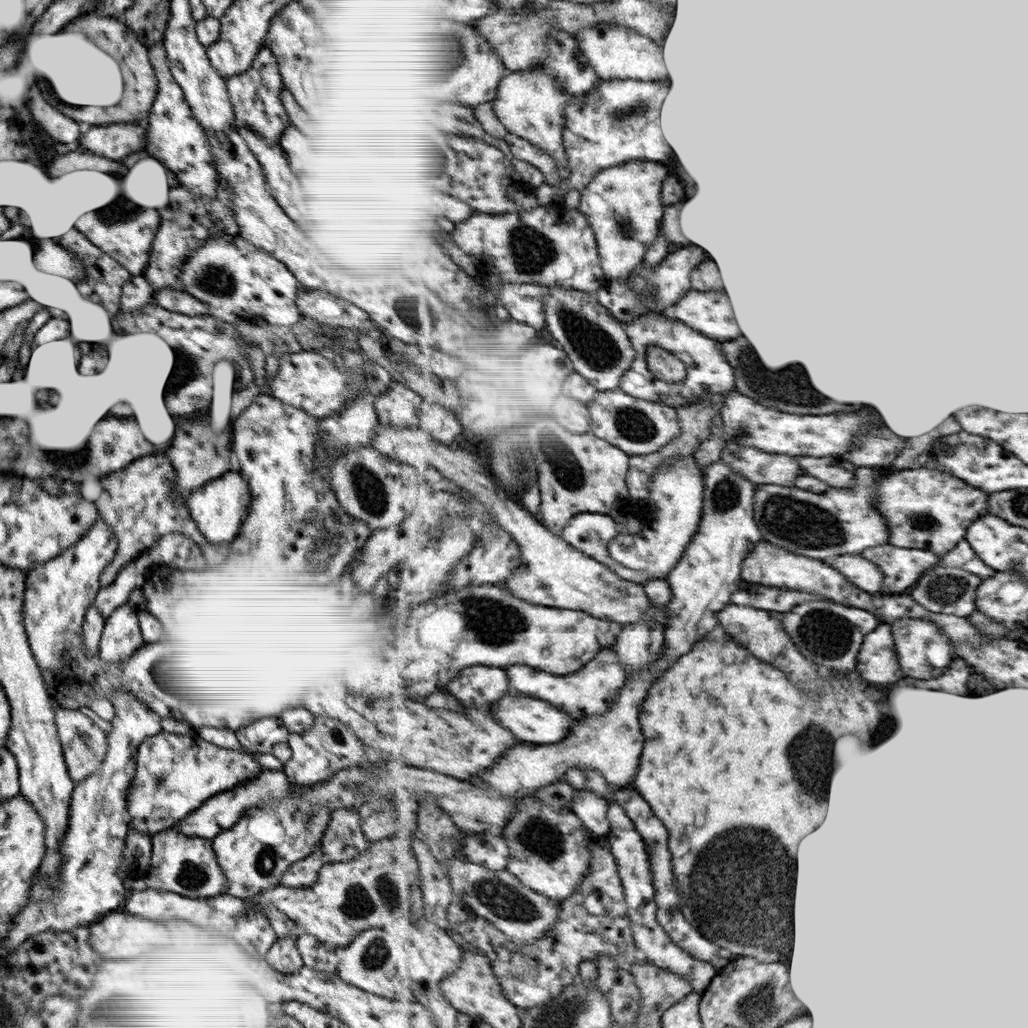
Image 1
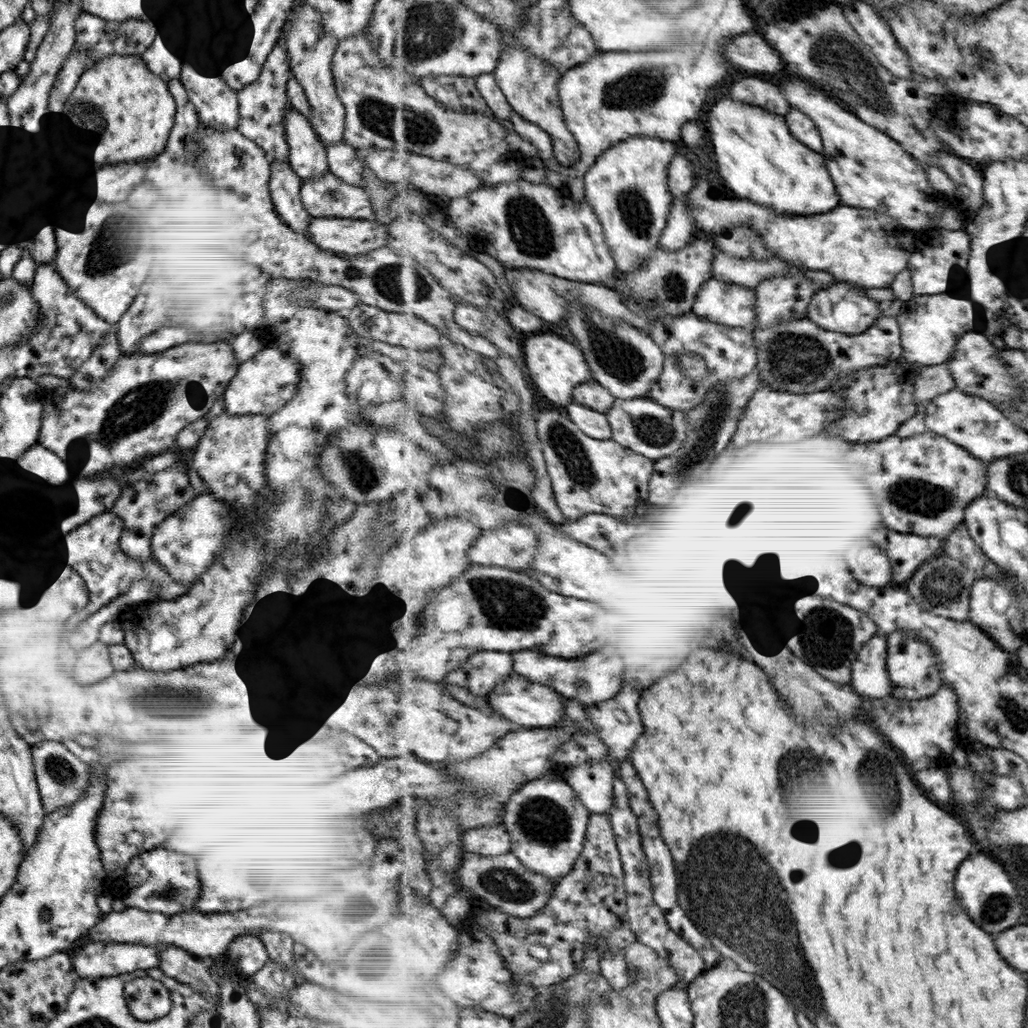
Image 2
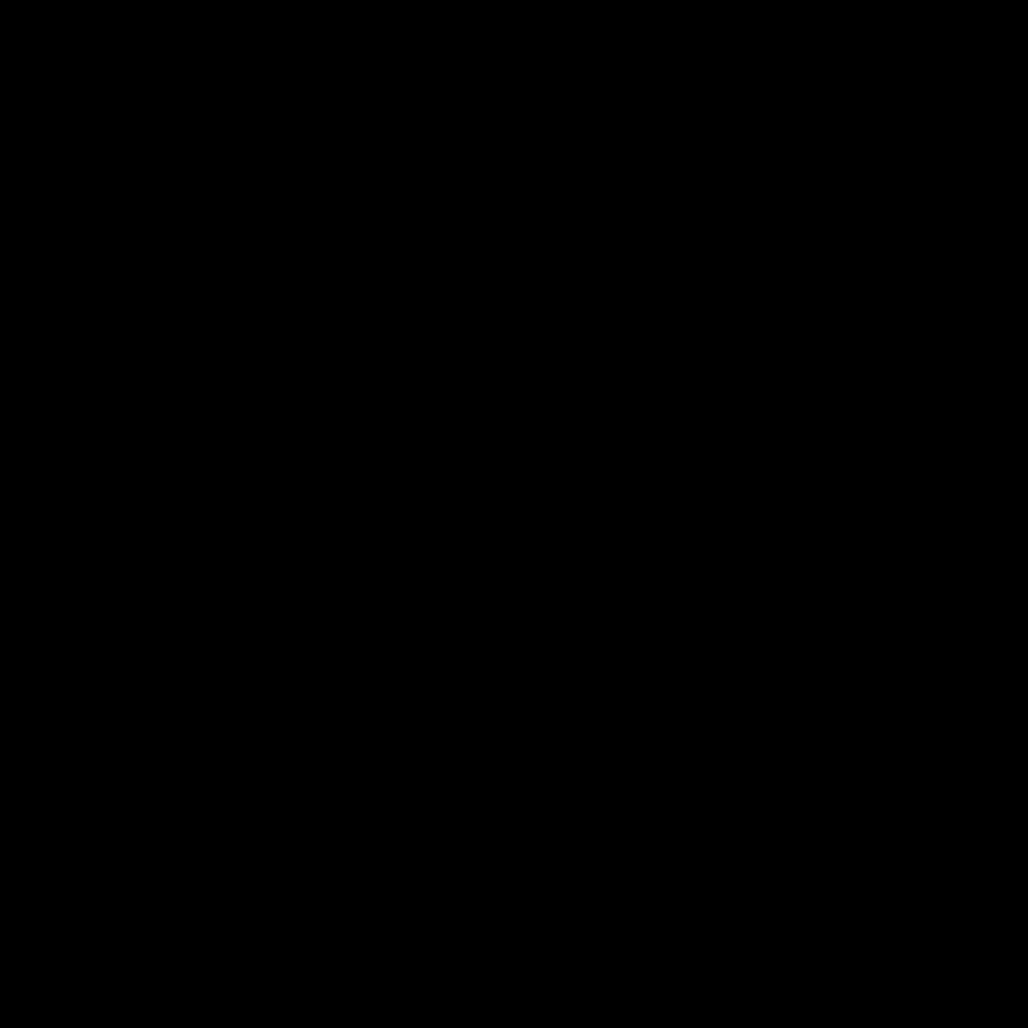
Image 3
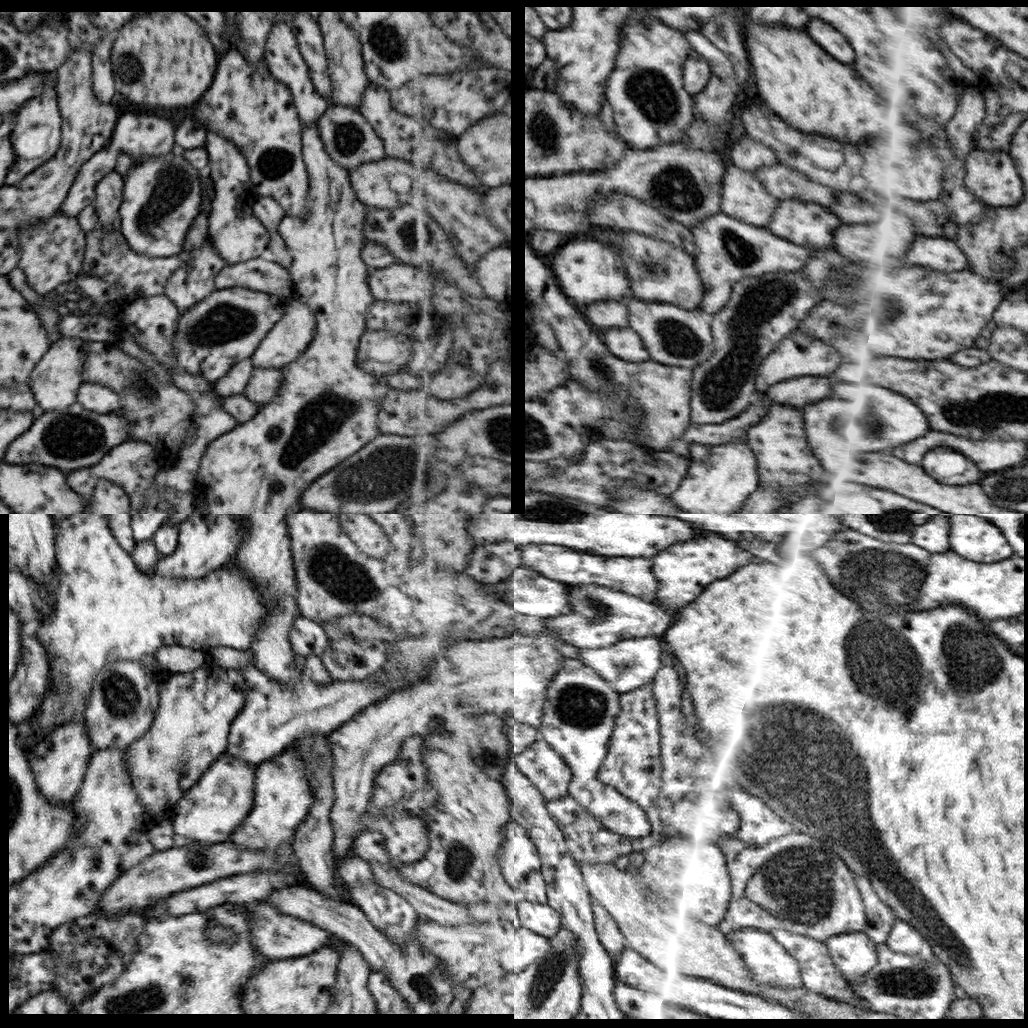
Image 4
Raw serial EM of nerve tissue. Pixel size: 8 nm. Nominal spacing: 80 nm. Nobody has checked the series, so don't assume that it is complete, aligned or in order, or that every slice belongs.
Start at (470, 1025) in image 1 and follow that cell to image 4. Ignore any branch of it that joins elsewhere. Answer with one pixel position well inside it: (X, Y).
(544, 920)

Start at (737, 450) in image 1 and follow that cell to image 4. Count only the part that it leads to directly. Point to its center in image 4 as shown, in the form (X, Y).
(801, 391)

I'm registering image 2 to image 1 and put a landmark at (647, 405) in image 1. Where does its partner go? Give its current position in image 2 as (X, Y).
(672, 411)

